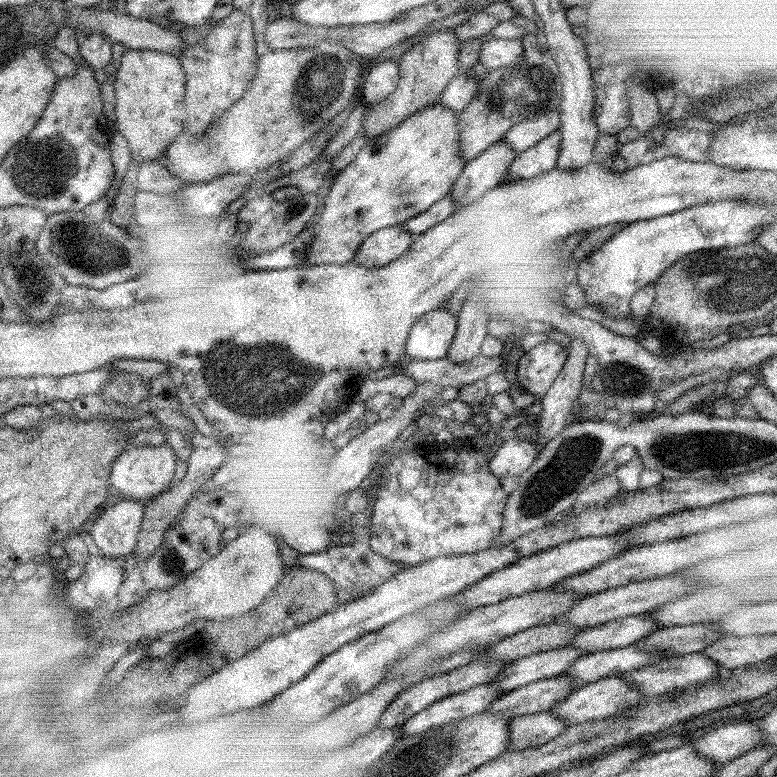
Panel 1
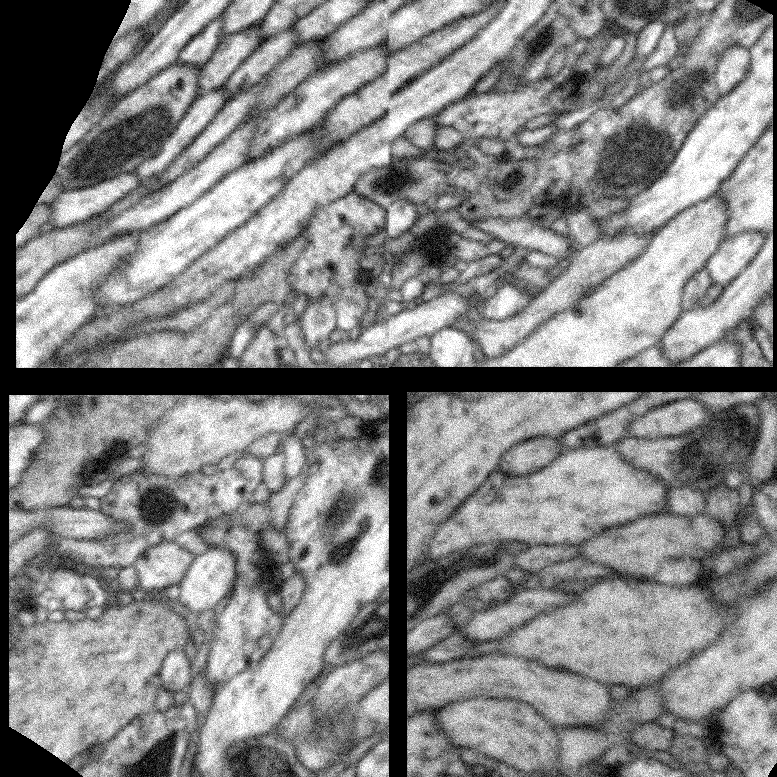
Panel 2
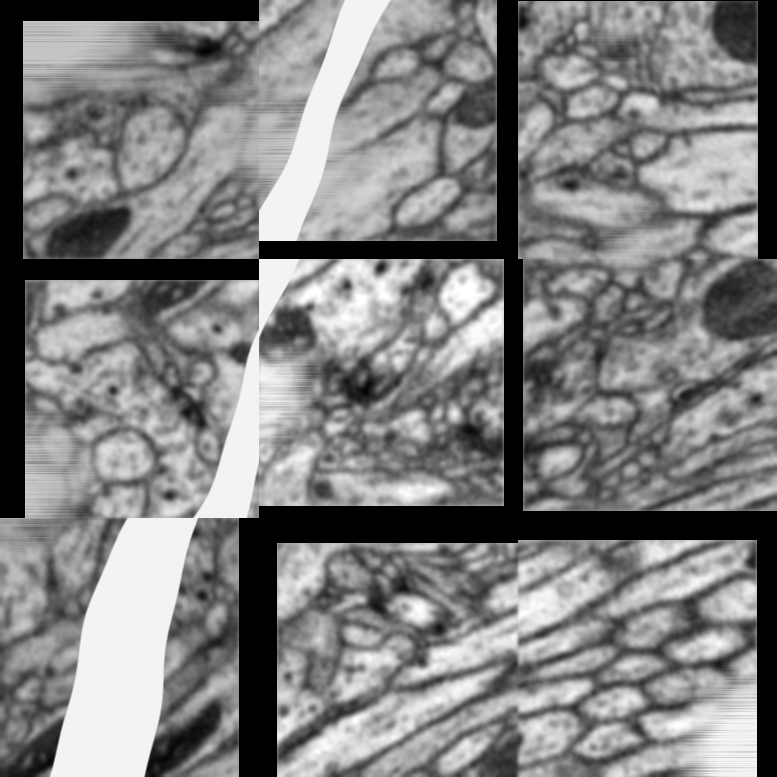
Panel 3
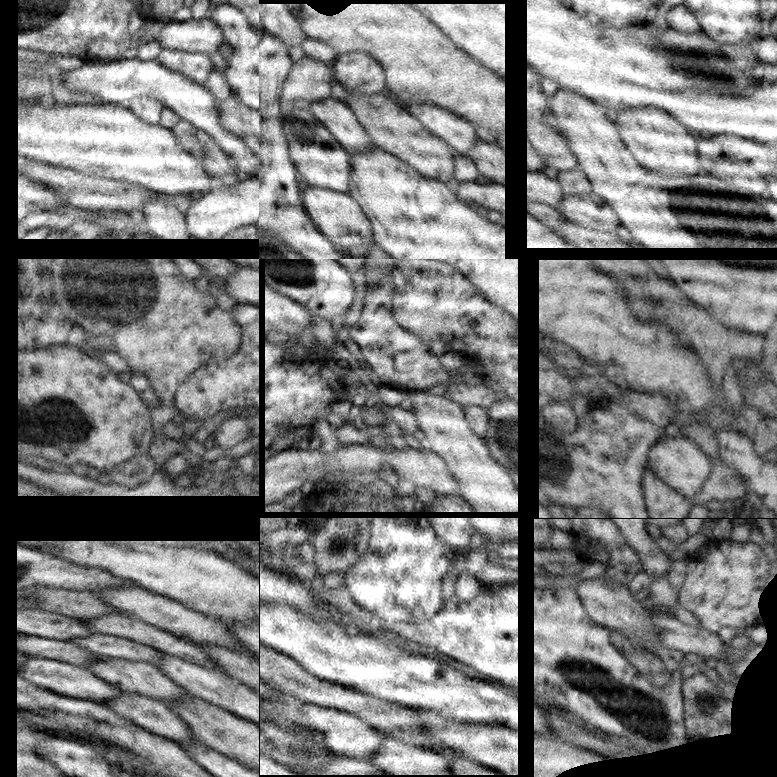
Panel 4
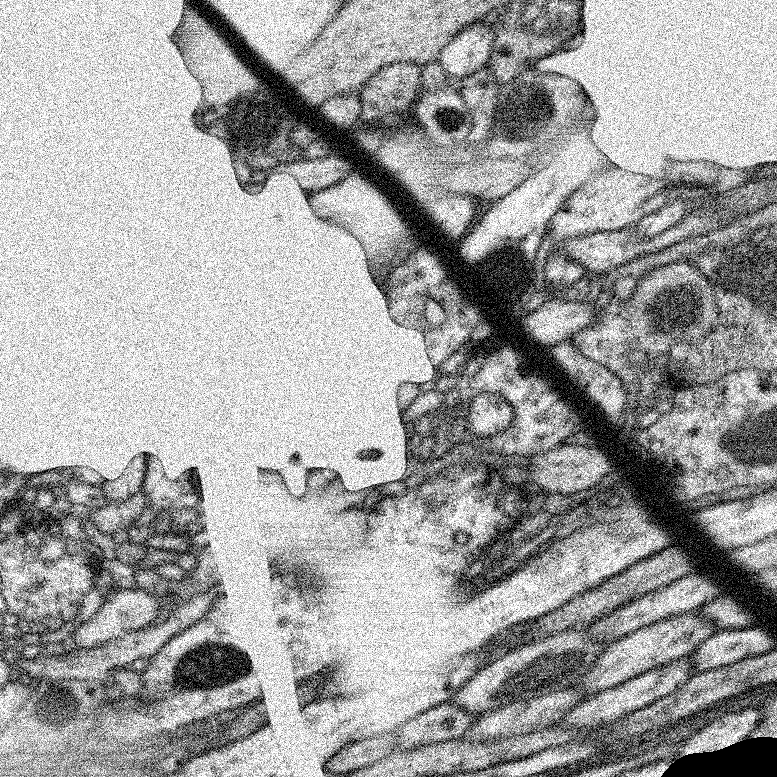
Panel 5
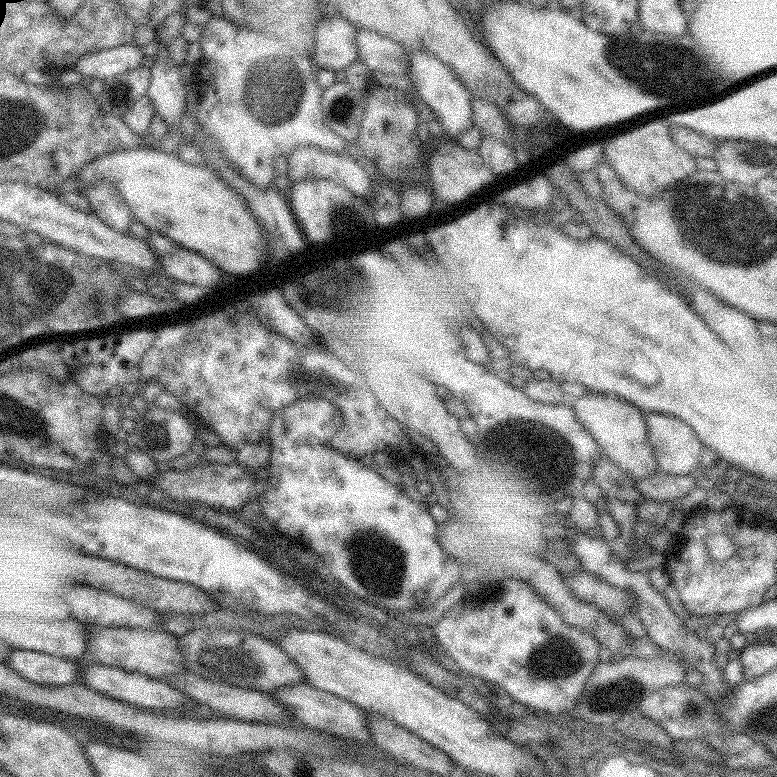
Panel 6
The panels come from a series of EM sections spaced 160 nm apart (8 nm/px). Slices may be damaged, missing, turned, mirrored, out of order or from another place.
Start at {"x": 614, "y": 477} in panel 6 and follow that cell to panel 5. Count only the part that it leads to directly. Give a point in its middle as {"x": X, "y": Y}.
{"x": 116, "y": 516}

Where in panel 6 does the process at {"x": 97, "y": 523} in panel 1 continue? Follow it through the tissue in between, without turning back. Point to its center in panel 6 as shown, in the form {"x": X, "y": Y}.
{"x": 617, "y": 427}

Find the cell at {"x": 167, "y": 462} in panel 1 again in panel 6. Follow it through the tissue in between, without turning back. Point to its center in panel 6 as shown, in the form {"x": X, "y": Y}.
{"x": 675, "y": 450}

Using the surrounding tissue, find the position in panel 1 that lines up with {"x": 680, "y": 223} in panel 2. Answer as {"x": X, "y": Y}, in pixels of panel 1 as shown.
{"x": 659, "y": 207}

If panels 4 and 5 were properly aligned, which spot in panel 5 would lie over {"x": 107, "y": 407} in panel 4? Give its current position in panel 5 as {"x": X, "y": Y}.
{"x": 692, "y": 428}

